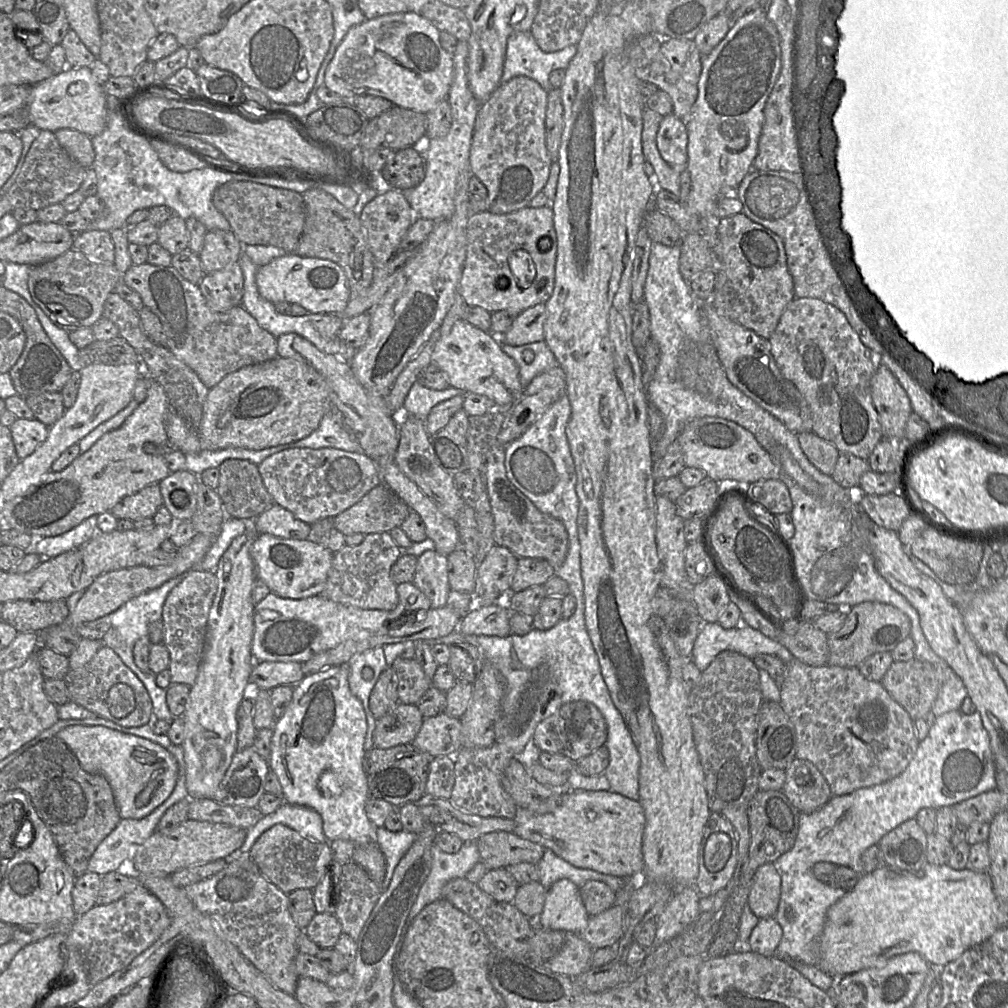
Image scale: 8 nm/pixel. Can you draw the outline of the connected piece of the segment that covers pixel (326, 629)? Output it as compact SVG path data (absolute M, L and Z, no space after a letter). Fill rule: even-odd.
M406 582L406 583L401 583L397 585L397 593L399 597L399 602L395 609L393 610L376 609L375 610L375 609L361 609L361 608L354 607L354 606L343 605L343 604L334 602L324 597L323 595L316 595L316 596L312 596L312 597L308 597L304 599L289 599L289 598L282 598L276 595L275 593L270 592L263 600L257 603L254 607L254 635L252 639L252 645L251 645L251 652L252 652L253 658L255 662L272 661L272 662L304 663L308 661L309 659L311 659L316 654L335 648L336 646L343 643L344 641L351 639L352 637L354 637L361 631L368 631L371 633L376 633L383 628L390 628L389 626L398 620L401 620L401 622L403 622L406 619L413 619L413 616L418 616L419 618L421 618L421 616L419 616L420 614L416 614L416 612L428 611L431 608L431 601L429 600L429 598L424 593L422 593L412 582Z

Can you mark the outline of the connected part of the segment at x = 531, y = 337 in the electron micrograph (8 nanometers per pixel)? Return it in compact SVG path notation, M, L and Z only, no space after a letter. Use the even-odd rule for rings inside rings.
M537 304L517 315L511 327L502 335L501 341L511 346L543 341L546 306Z

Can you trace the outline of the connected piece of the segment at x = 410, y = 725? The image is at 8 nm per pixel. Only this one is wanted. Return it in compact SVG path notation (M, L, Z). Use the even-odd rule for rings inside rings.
M399 703L376 720L374 748L388 749L412 743L420 731L424 717L415 704Z

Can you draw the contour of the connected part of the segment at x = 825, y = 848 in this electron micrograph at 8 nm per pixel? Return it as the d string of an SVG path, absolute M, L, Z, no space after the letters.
M954 710L936 717L927 737L919 743L908 767L895 778L879 785L861 788L847 795L832 796L820 809L813 813L800 813L799 829L791 850L781 855L773 864L781 876L781 896L775 919L782 928L783 936L777 947L776 956L790 962L800 961L818 966L820 943L828 909L847 891L831 887L819 881L812 873L817 862L830 862L861 871L861 855L870 846L877 845L890 831L907 820L916 817L923 808L939 809L954 806L967 799L996 789L996 765L991 751L990 737L983 726L978 711L967 715Z

